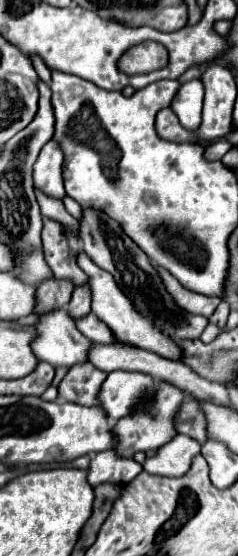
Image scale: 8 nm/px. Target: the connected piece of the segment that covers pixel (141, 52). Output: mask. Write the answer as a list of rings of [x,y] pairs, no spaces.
[[[144,42],[140,46],[134,46],[128,50],[128,54],[122,56],[122,64],[120,68],[128,74],[134,74],[134,72],[152,72],[152,70],[158,70],[162,66],[166,66],[166,60],[168,54],[166,54],[166,48],[156,44],[156,42]]]

